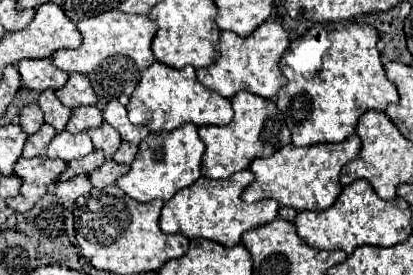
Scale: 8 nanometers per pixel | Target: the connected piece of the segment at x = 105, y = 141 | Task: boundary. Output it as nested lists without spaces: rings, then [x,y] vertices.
[[[104,121],[98,129],[88,129],[88,135],[90,135],[94,147],[104,151],[106,161],[112,159],[112,155],[116,153],[116,149],[118,149],[120,143],[122,143],[120,133],[116,133],[116,129],[112,129],[112,125],[108,125],[106,121]]]

